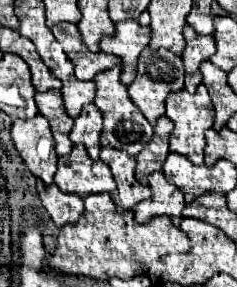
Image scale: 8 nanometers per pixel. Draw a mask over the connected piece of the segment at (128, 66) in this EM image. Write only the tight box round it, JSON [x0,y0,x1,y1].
[100,21,150,85]

